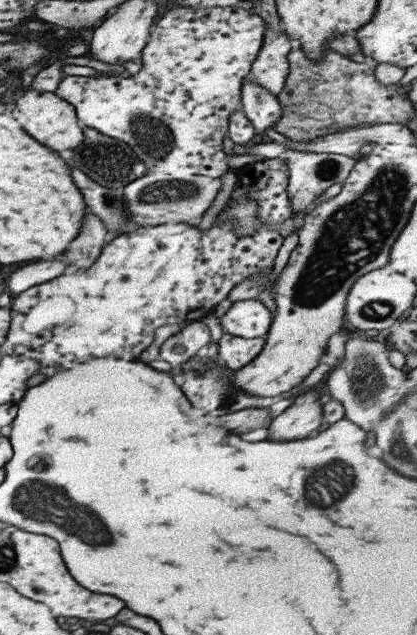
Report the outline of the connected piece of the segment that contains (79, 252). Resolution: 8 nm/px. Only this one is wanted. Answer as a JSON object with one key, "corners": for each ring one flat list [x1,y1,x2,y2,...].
{"corners":[[87,211,79,235,75,237,73,245,65,253,67,261,69,261,69,267,65,271,67,275,79,271,79,269,87,269,89,265,95,263,95,259,101,253,101,245,105,241,107,231,104,221,98,215]]}

